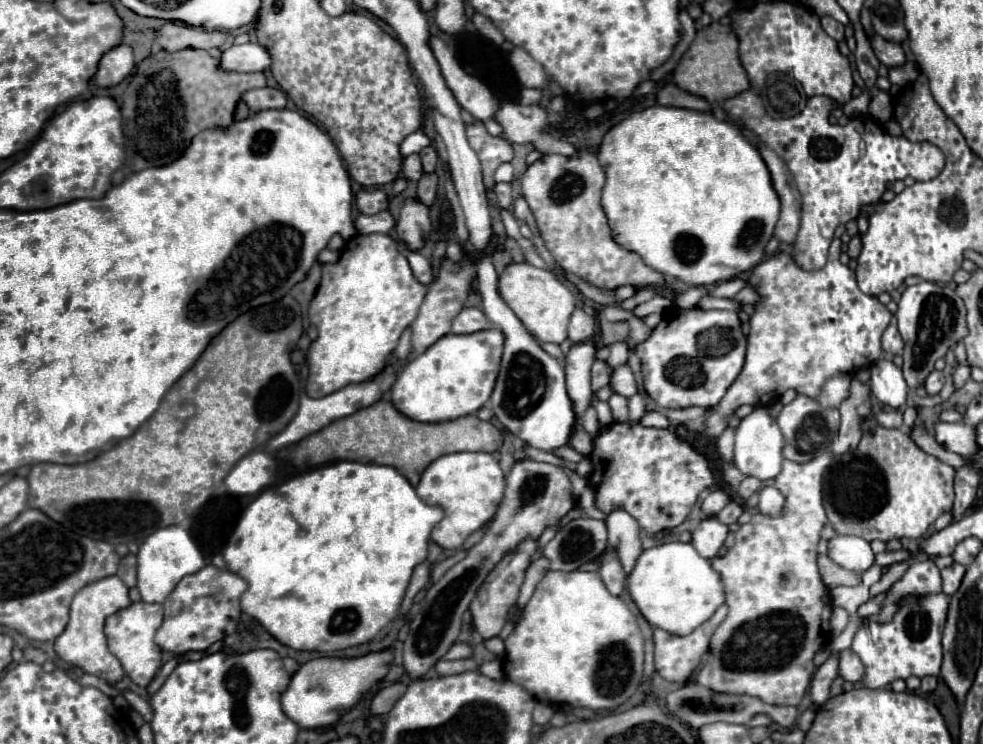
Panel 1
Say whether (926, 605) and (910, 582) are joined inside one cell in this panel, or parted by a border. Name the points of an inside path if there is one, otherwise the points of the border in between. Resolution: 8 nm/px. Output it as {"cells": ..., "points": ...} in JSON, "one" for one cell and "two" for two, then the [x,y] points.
{"cells":"two","points":[[875,617],[879,623],[890,622],[898,611],[898,604],[901,599],[907,595],[930,595],[942,591]]}

